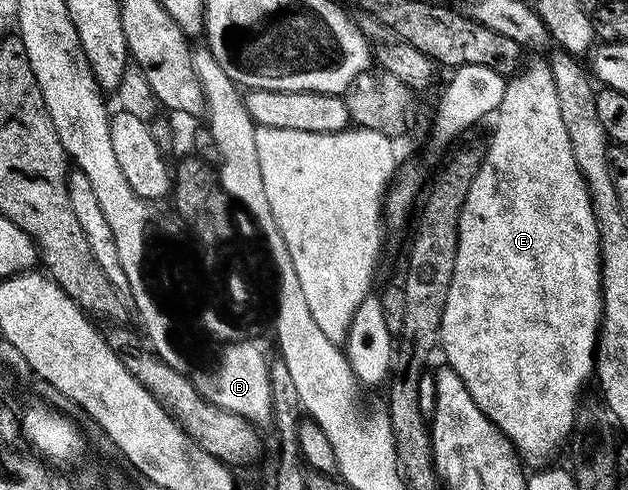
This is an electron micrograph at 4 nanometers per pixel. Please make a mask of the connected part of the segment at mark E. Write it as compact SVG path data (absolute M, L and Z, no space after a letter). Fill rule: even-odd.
M538 60L531 68L523 67L513 78L507 79L504 102L500 102L496 119L493 121L494 133L486 144L486 159L483 160L476 178L468 186L468 194L458 215L458 245L454 259L452 282L448 286L448 298L444 302L444 314L440 322L438 338L440 352L446 355L445 363L468 386L472 402L484 410L484 414L501 430L514 445L519 461L527 469L542 470L555 463L554 455L567 447L574 435L574 419L578 405L583 399L582 387L591 383L596 372L596 349L598 330L602 326L602 278L599 259L599 236L597 219L594 217L593 202L586 180L573 158L572 145L568 132L560 118L560 102L557 100L556 86L547 61Z

